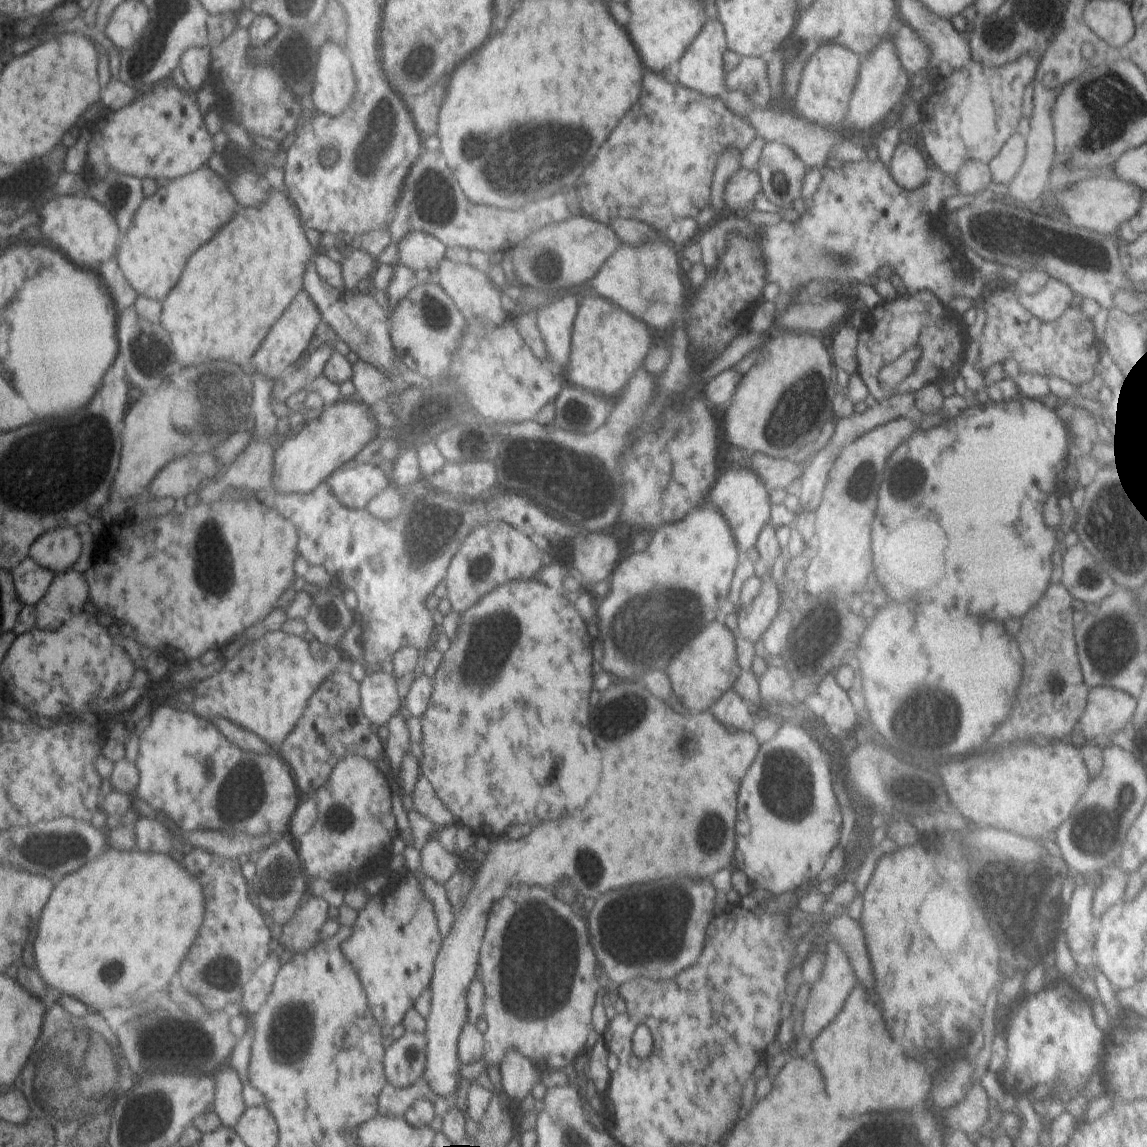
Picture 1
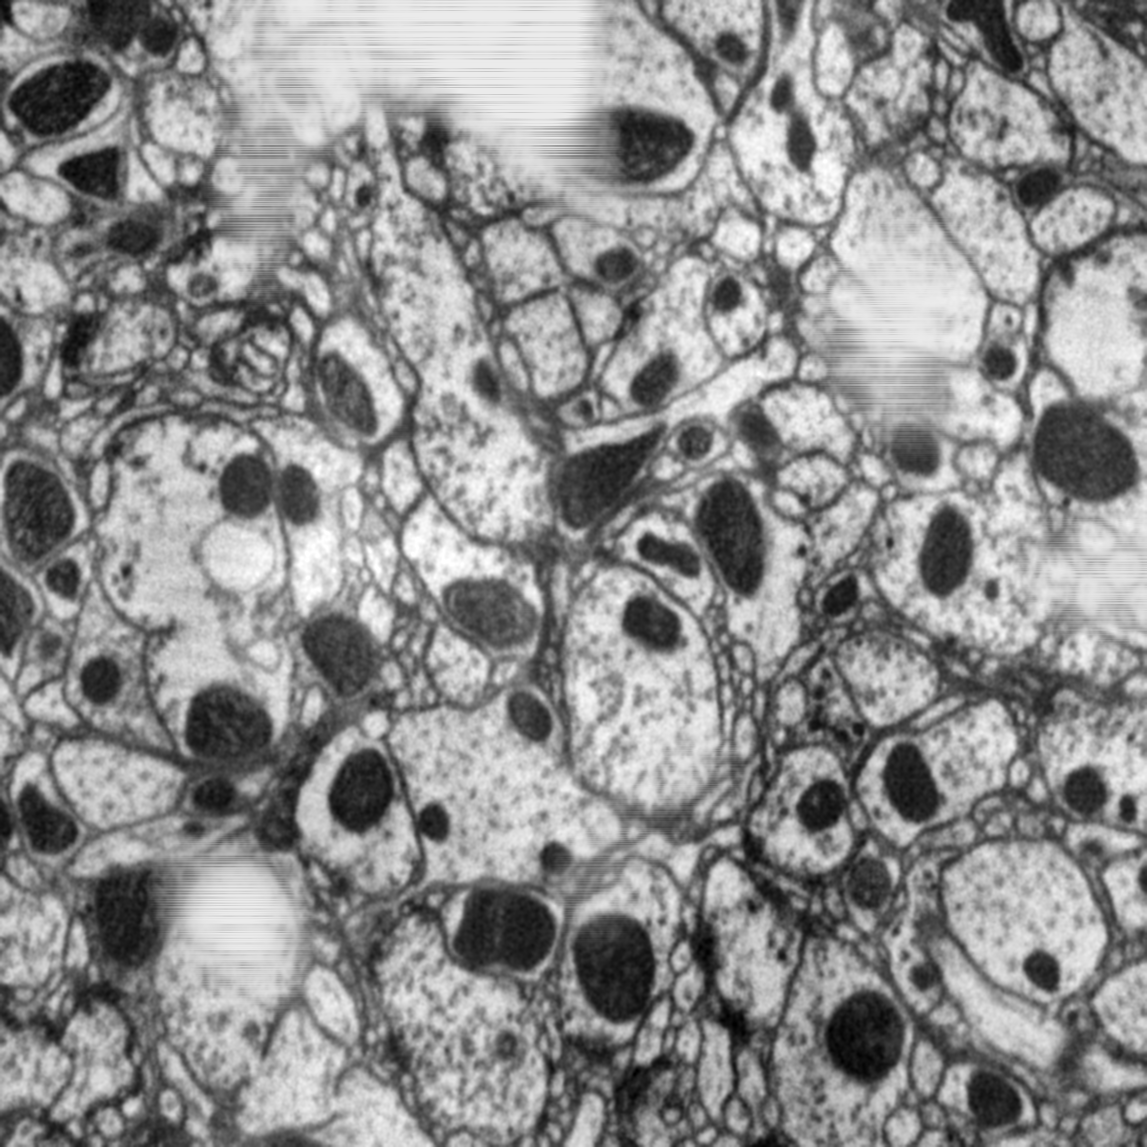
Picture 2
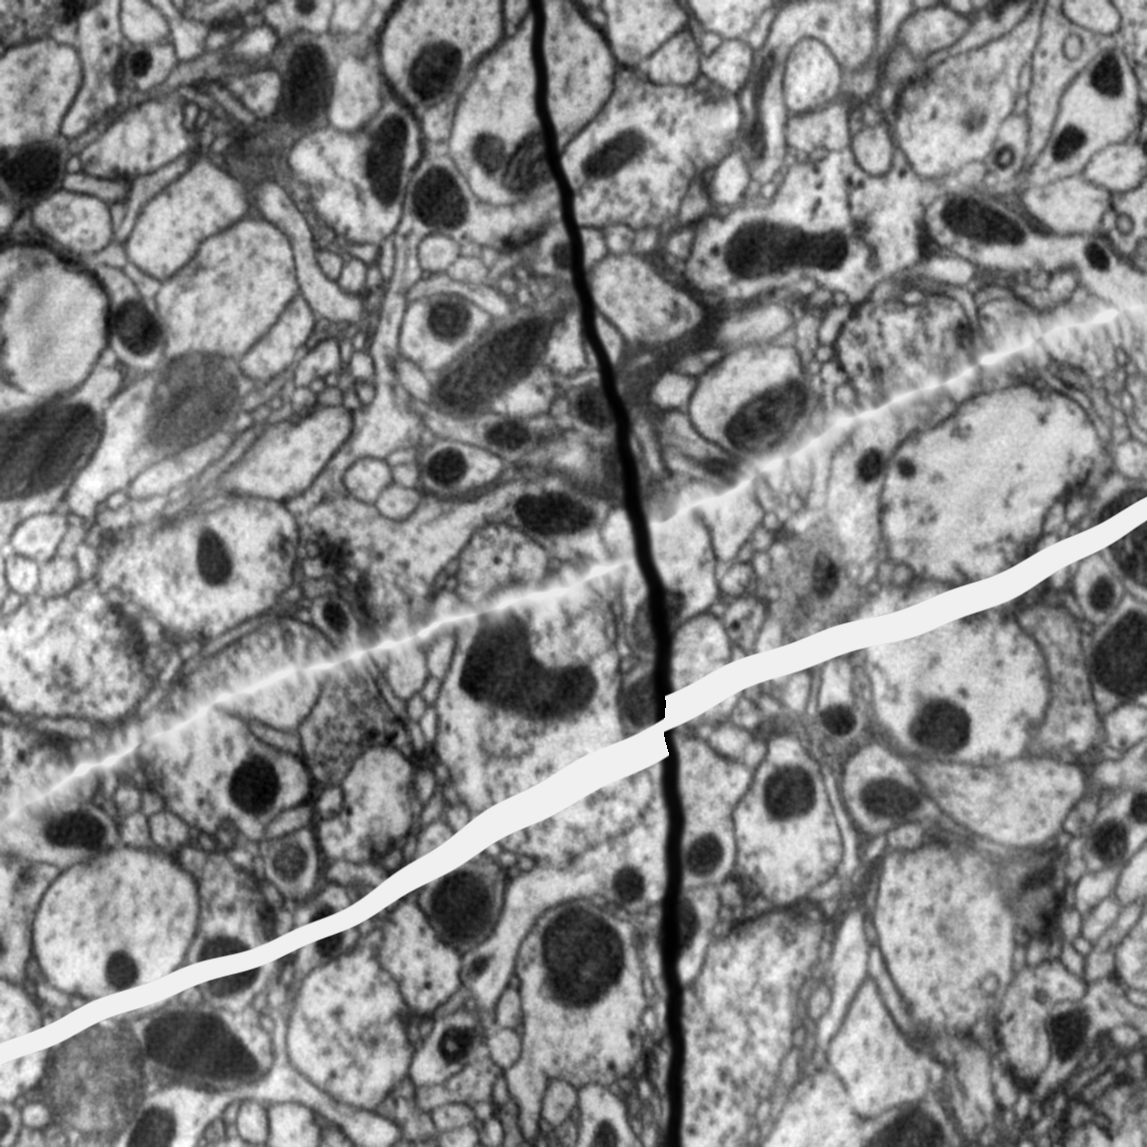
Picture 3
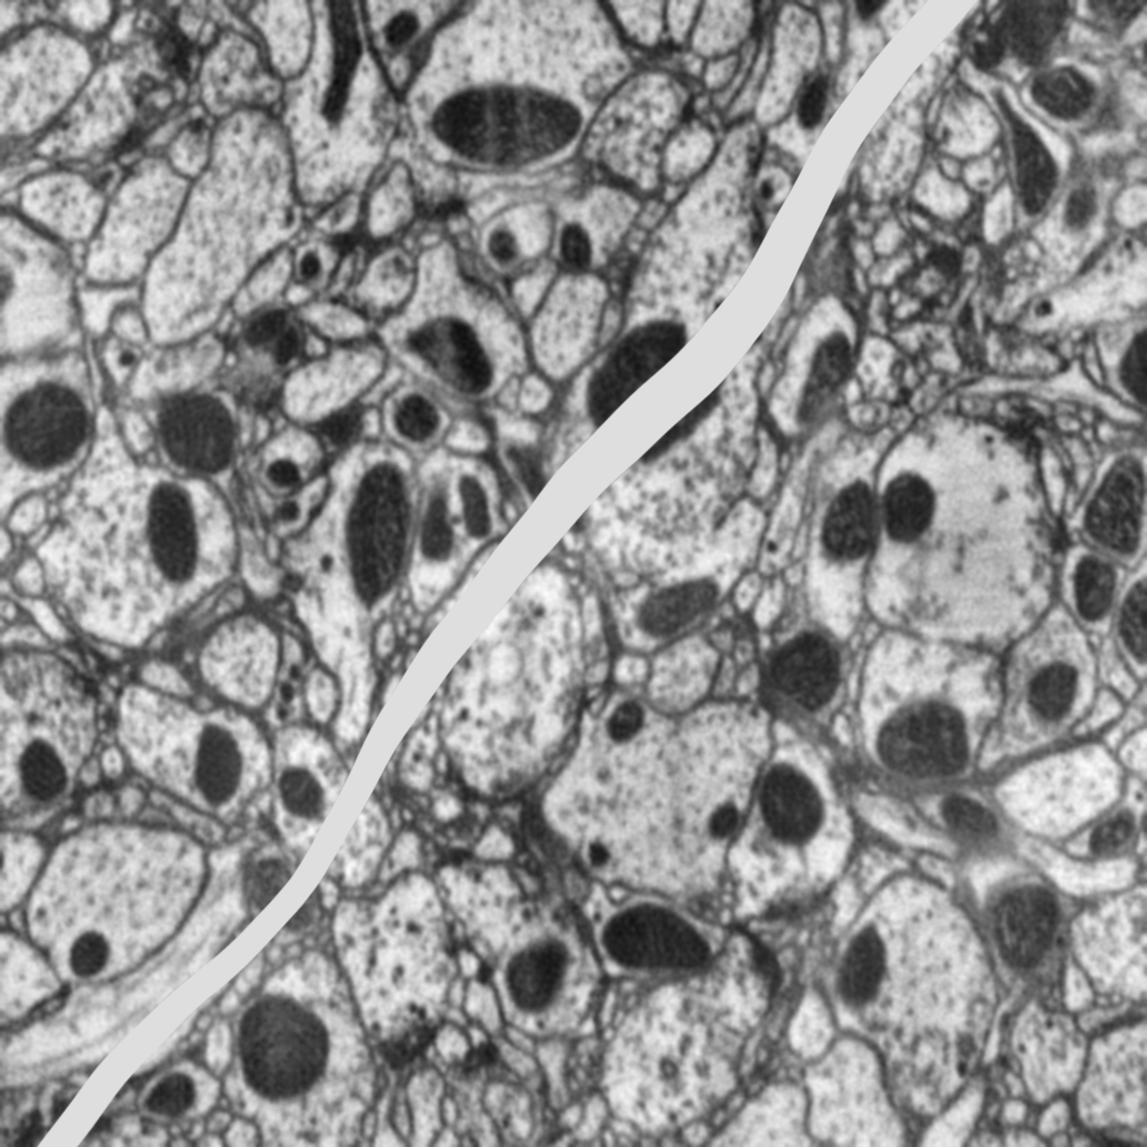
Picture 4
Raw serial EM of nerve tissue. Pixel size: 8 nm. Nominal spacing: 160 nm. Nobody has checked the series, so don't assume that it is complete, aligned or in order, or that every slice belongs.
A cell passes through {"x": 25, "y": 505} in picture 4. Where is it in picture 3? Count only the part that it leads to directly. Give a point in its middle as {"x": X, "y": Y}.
{"x": 39, "y": 540}

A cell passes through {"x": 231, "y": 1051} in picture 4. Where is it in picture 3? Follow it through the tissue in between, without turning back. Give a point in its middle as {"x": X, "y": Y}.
{"x": 253, "y": 1123}

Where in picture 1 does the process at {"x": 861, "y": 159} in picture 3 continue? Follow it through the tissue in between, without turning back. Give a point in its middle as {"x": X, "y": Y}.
{"x": 908, "y": 167}

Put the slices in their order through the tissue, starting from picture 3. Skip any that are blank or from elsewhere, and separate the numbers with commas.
3, 1, 2, 4

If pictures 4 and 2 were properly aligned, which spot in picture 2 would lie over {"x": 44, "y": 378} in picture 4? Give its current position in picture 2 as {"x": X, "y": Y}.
{"x": 1084, "y": 392}

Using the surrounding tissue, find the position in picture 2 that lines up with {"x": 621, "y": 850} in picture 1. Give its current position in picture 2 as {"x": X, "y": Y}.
{"x": 525, "y": 850}

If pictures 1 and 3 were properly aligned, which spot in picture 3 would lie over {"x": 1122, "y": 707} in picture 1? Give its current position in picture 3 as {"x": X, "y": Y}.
{"x": 1132, "y": 720}

